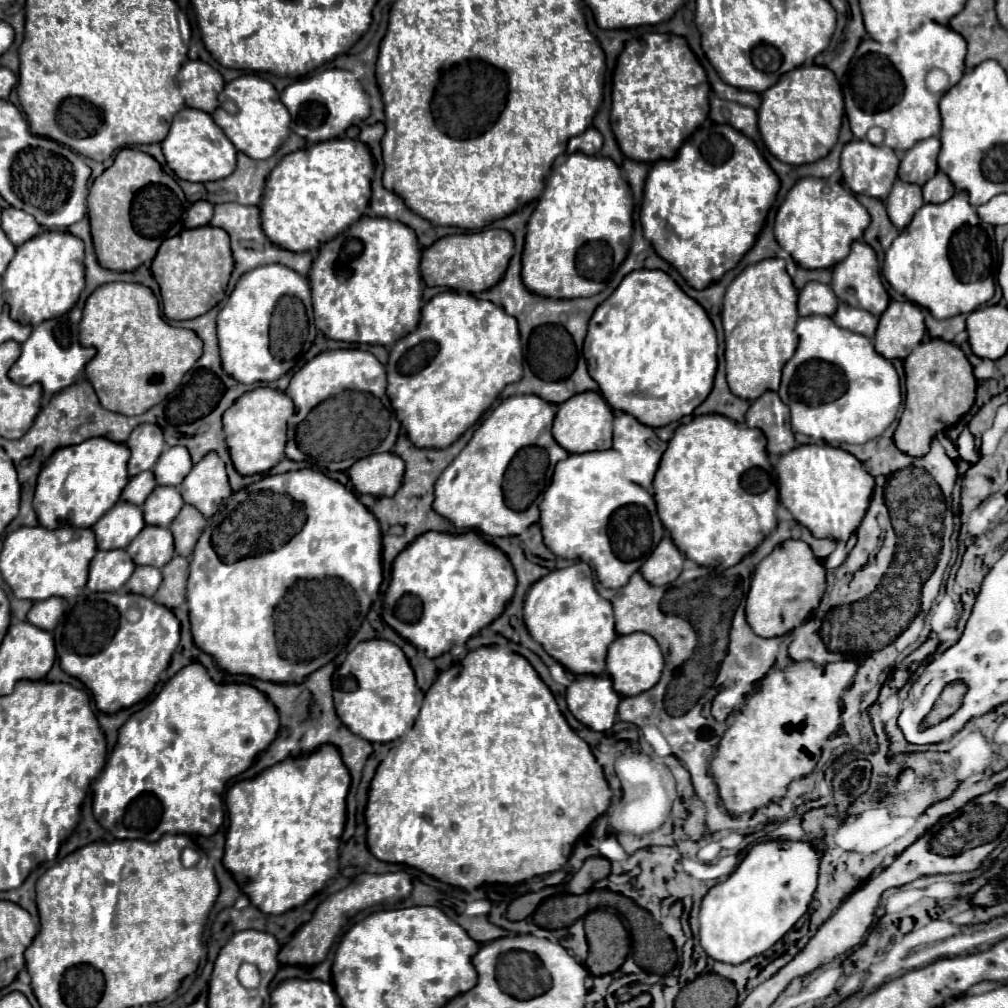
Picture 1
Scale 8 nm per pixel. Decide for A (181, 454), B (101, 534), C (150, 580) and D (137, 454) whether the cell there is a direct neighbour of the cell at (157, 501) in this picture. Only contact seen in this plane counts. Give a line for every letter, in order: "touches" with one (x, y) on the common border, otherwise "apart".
A: touches (168, 485)
B: touches (143, 515)
C: apart
D: apart

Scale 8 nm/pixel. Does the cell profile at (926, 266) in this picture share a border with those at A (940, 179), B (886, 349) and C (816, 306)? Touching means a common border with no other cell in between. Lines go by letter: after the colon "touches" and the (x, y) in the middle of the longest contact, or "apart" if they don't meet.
A: touches (940, 202)
B: touches (914, 302)
C: apart

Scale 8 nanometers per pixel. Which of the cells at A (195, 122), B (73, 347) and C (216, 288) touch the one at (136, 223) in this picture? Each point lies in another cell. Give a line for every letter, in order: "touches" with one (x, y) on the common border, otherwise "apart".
A: touches (172, 174)
B: apart
C: touches (160, 245)

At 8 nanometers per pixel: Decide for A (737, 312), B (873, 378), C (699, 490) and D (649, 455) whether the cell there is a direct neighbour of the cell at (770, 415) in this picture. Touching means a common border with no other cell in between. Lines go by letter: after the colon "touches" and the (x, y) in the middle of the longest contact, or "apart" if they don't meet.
A: touches (763, 394)
B: touches (788, 408)
C: touches (764, 436)
D: apart

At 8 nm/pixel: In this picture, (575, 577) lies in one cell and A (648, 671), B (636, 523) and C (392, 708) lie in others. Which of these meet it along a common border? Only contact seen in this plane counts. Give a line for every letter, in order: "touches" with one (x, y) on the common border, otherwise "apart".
A: touches (610, 645)
B: touches (589, 565)
C: apart

